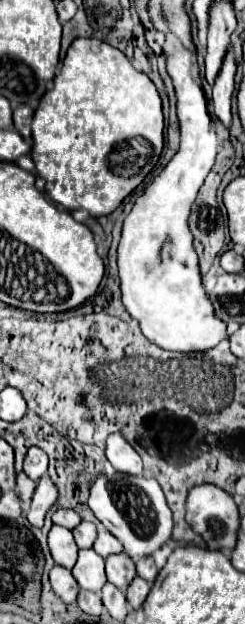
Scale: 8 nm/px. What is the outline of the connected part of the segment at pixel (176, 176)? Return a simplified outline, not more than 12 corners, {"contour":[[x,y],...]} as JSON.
{"contour":[[191,28],[167,42],[181,148],[123,220],[123,304],[163,350],[229,340],[187,226],[215,154]]}

